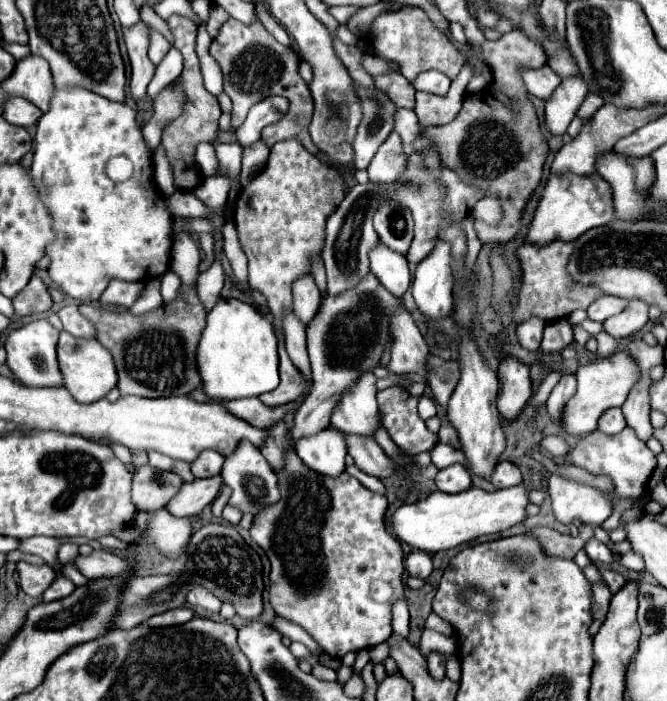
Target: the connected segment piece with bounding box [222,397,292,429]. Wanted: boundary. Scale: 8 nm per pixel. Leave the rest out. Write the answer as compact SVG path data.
M258 397L240 399L240 401L222 401L222 405L232 415L248 421L258 429L270 429L274 423L282 421L284 415L288 413L288 407L292 407L292 403L286 403L284 407L266 407L264 403L260 403Z

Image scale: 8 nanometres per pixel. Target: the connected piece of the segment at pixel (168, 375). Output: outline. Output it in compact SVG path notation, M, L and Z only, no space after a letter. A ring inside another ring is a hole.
M182 285L180 295L172 303L164 303L148 315L136 317L130 311L106 311L96 305L82 303L80 313L96 327L96 339L114 355L118 369L120 395L170 397L188 395L200 387L196 371L196 347L206 327L206 313L196 295L196 287Z

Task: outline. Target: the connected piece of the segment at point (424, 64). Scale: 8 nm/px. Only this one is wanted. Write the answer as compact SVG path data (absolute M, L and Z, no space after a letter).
M402 7L398 11L382 13L374 19L374 23L368 29L366 41L374 47L374 51L390 61L396 61L402 65L402 75L408 77L408 81L414 81L422 71L442 71L448 79L456 79L460 69L464 67L464 55L456 49L456 45L446 39L428 19L428 15L420 7Z

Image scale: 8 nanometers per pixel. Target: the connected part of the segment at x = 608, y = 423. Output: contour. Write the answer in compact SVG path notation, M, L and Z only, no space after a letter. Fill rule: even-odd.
M608 409L604 411L604 415L598 421L598 431L606 433L606 435L616 435L626 427L626 419L622 415L620 409Z

